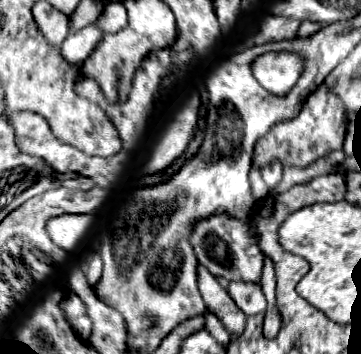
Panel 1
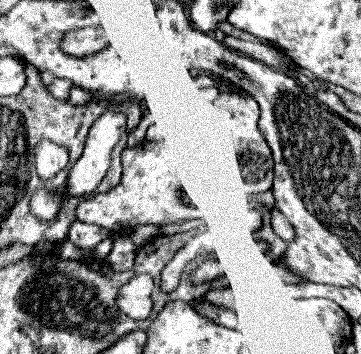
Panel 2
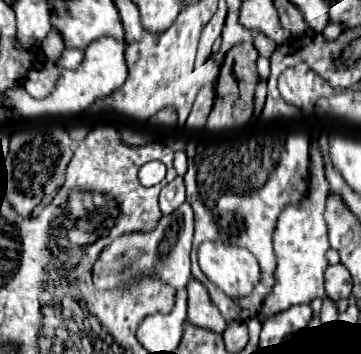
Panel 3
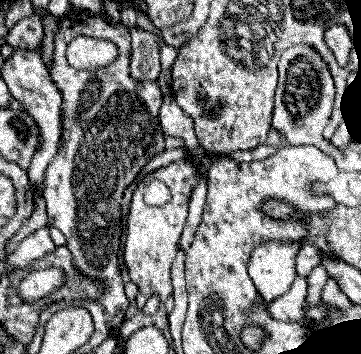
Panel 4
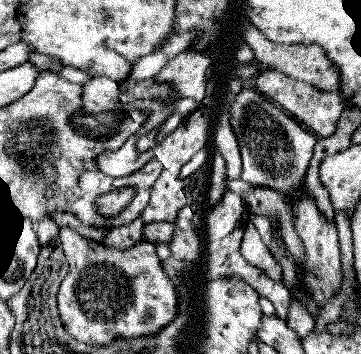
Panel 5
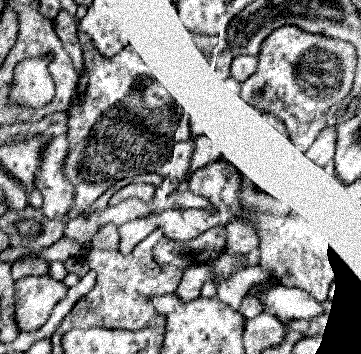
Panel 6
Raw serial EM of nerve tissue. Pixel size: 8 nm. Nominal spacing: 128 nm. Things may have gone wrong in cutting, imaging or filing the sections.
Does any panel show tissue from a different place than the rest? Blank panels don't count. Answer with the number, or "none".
none

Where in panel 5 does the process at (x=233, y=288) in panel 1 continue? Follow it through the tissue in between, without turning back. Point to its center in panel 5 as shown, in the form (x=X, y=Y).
(x=278, y=335)

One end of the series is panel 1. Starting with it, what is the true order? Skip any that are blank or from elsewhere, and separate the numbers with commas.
1, 4, 3, 6, 5, 2

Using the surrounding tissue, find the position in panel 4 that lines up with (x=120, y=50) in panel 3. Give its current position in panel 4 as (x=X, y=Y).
(x=267, y=286)

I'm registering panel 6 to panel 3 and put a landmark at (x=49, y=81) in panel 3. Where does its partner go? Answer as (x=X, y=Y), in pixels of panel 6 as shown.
(x=242, y=285)

